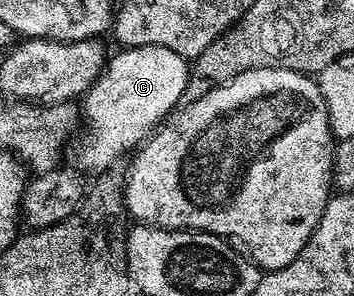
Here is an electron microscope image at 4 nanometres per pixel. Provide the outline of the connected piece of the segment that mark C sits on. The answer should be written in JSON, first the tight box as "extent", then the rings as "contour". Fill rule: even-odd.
{"extent":[77,45,190,175],"contour":[[[144,45],[143,47],[122,48],[108,58],[107,64],[98,75],[93,85],[83,94],[83,125],[89,128],[89,133],[80,134],[81,142],[77,145],[78,170],[90,175],[104,173],[118,164],[124,153],[132,154],[182,104],[181,96],[187,87],[190,62],[180,57],[167,47]]]}

